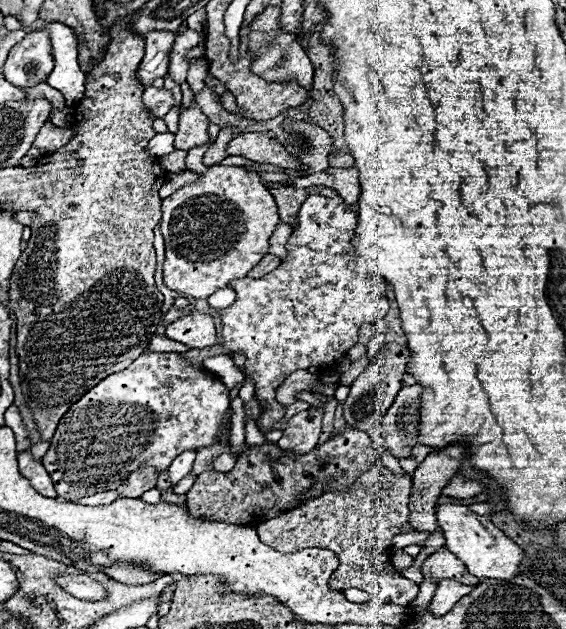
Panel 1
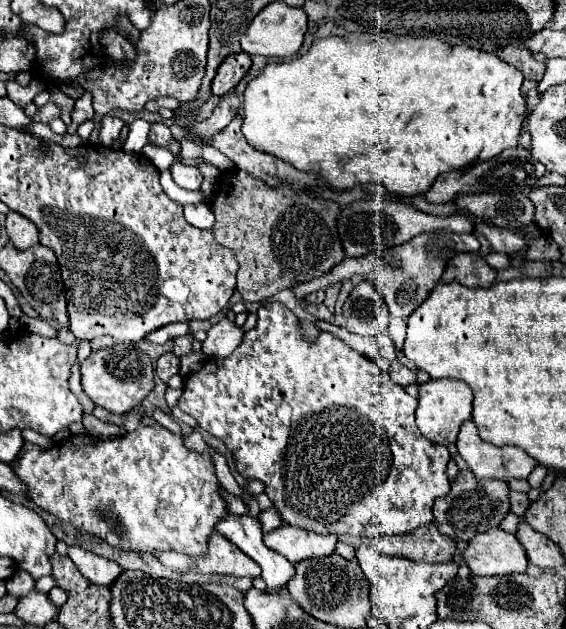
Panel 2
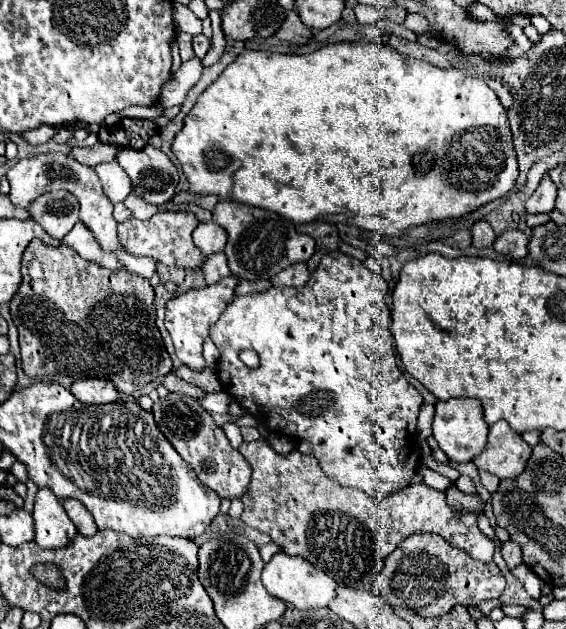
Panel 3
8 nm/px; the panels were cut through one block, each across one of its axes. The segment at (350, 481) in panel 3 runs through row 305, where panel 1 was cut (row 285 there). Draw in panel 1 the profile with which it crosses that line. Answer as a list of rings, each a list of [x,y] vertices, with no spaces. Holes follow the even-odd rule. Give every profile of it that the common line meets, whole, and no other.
[[[308,196],[300,208],[300,224],[292,232],[286,248],[288,258],[270,274],[250,280],[240,278],[232,280],[228,288],[236,292],[236,302],[230,308],[220,310],[222,318],[222,336],[224,348],[230,354],[244,352],[248,356],[244,364],[244,374],[254,378],[256,398],[262,406],[262,414],[258,426],[262,432],[272,430],[270,426],[284,416],[284,406],[276,402],[276,388],[280,382],[296,370],[328,370],[336,364],[338,358],[346,354],[346,350],[358,342],[358,328],[362,324],[374,324],[376,320],[388,314],[386,300],[386,280],[378,274],[372,274],[369,266],[372,264],[364,256],[356,256],[352,248],[352,238],[356,236],[356,208],[344,206],[342,198],[324,198],[324,196]]]

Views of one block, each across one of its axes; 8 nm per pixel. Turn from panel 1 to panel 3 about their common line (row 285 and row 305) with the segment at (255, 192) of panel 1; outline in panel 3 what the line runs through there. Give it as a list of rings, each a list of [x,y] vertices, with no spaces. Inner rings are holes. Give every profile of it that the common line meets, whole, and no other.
[[[228,276],[228,278],[222,278],[220,282],[216,282],[212,286],[194,288],[194,290],[188,290],[188,292],[168,300],[168,304],[166,304],[166,328],[168,328],[170,336],[172,336],[172,342],[174,342],[174,348],[176,348],[176,356],[190,370],[202,372],[206,368],[206,360],[202,356],[202,344],[204,344],[204,340],[210,338],[212,324],[216,320],[220,320],[220,314],[224,312],[228,302],[234,300],[238,282],[240,280],[236,276]]]

